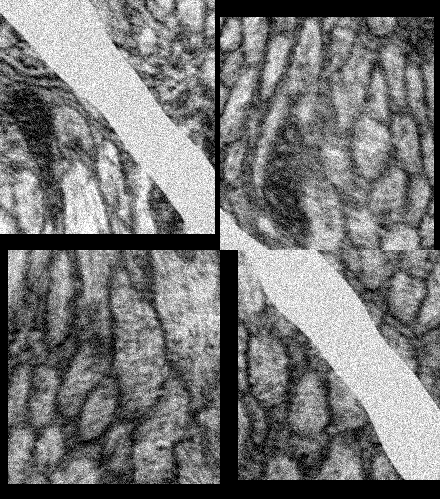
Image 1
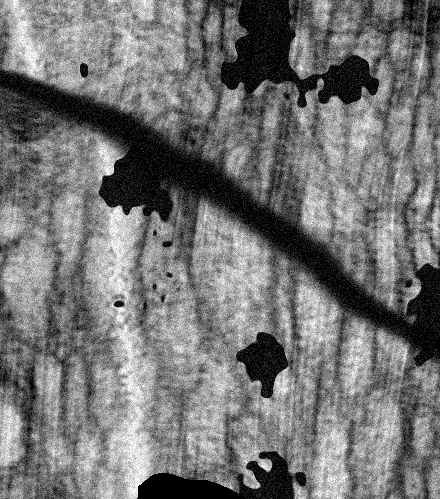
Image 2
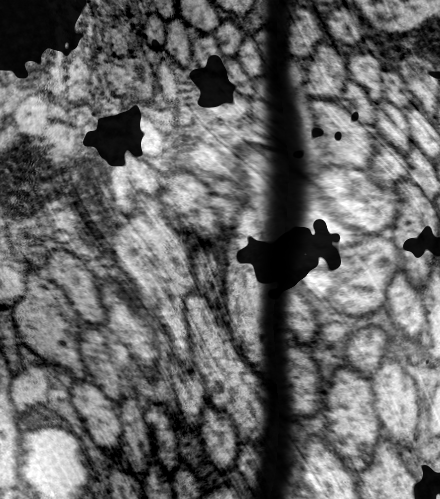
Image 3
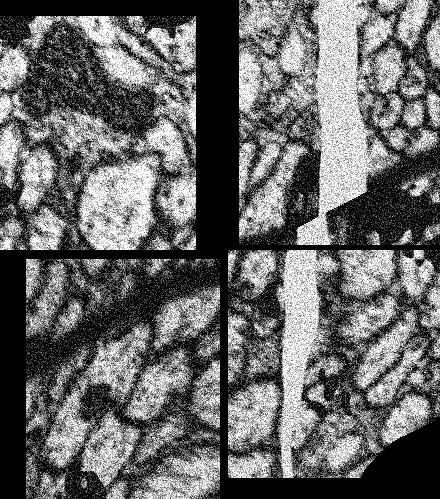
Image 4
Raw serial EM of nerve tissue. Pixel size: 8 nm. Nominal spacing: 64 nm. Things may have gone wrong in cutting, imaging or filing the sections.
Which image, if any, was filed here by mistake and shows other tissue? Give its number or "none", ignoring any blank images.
none

